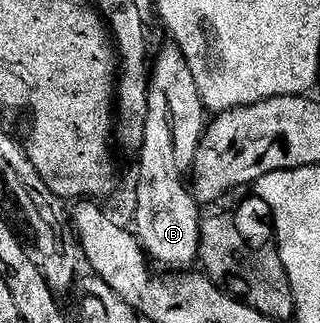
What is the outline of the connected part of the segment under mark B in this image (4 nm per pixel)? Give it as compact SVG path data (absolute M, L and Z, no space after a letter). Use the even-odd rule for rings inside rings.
M169 42L161 53L156 53L149 77L149 109L147 134L139 153L137 164L137 228L135 235L154 265L162 264L165 270L189 270L198 263L201 250L202 209L196 196L187 187L193 170L193 158L207 127L207 113L195 86L195 74L176 44Z

